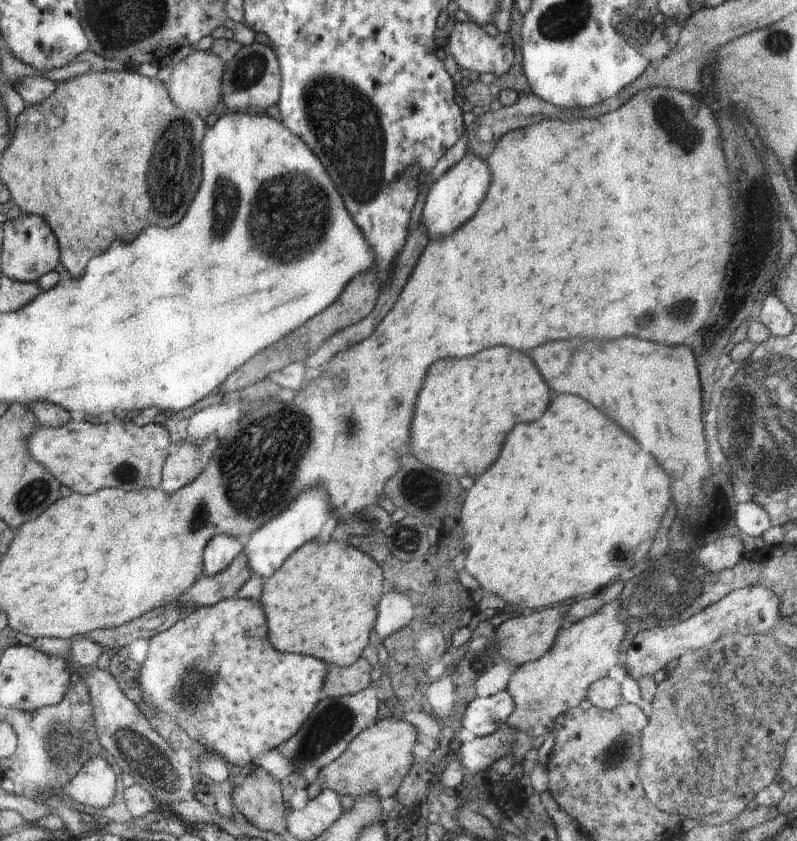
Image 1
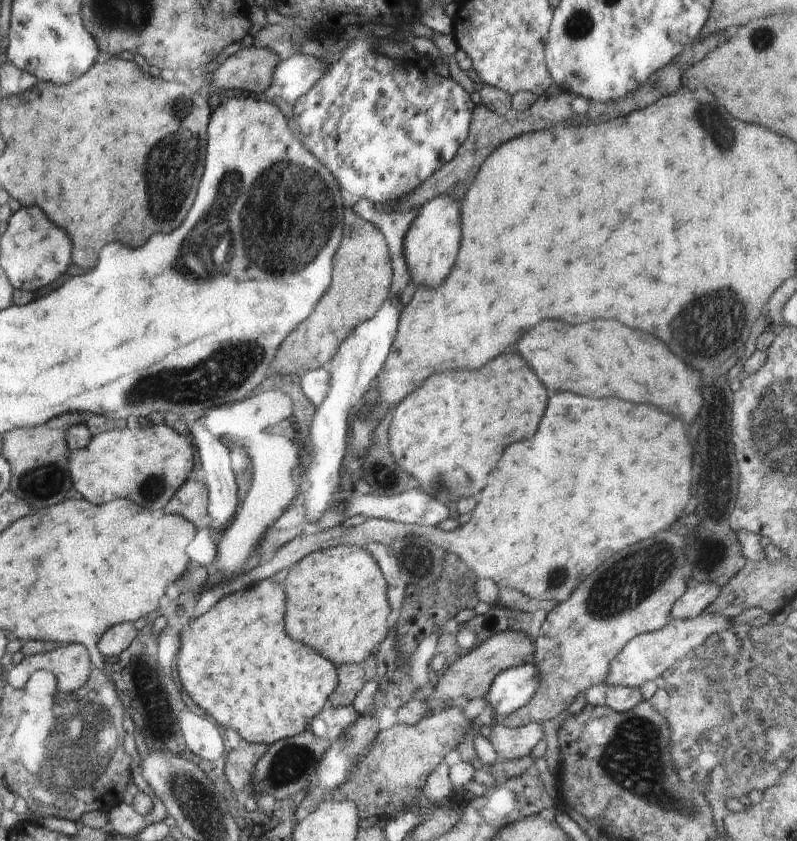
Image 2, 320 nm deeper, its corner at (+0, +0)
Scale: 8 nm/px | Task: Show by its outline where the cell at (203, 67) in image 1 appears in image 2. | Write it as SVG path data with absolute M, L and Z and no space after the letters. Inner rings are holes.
M245 47L244 50L222 59L210 68L214 76L211 84L218 93L239 93L261 96L273 80L273 70L280 62L279 56L270 49Z

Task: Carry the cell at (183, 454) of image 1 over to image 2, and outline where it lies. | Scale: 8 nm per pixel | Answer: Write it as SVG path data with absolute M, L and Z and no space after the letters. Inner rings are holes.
M189 480L180 488L174 498L174 504L170 502L170 508L164 508L166 514L180 514L186 520L190 520L196 528L207 522L208 495L206 486L199 481Z

